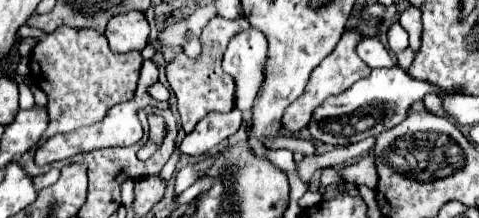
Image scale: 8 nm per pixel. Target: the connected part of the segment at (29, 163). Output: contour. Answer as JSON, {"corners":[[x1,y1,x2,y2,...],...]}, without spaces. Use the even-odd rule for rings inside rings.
{"corners":[[36,148,28,150,28,152,18,160,18,164,20,164,28,174,38,176,38,174,40,174,40,166,36,166,36,162,34,162,34,150,36,150]]}

